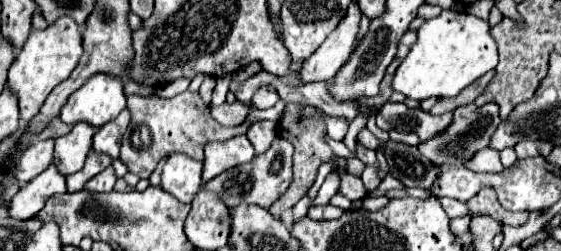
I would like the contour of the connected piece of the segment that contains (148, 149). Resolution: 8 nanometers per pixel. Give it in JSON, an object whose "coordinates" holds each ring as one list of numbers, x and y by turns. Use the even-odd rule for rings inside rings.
{"coordinates":[[183,91,173,99,161,99,157,95,129,95,127,109,131,113,131,123,123,135,121,161,127,165,129,173,141,179,149,179,157,163,169,153,185,153,195,161,203,161,203,147,209,141,227,141,235,135,245,135,255,121,241,123,237,127,221,127,199,97,199,93],[145,127,145,135,141,133],[145,139,145,143,143,143]]}

